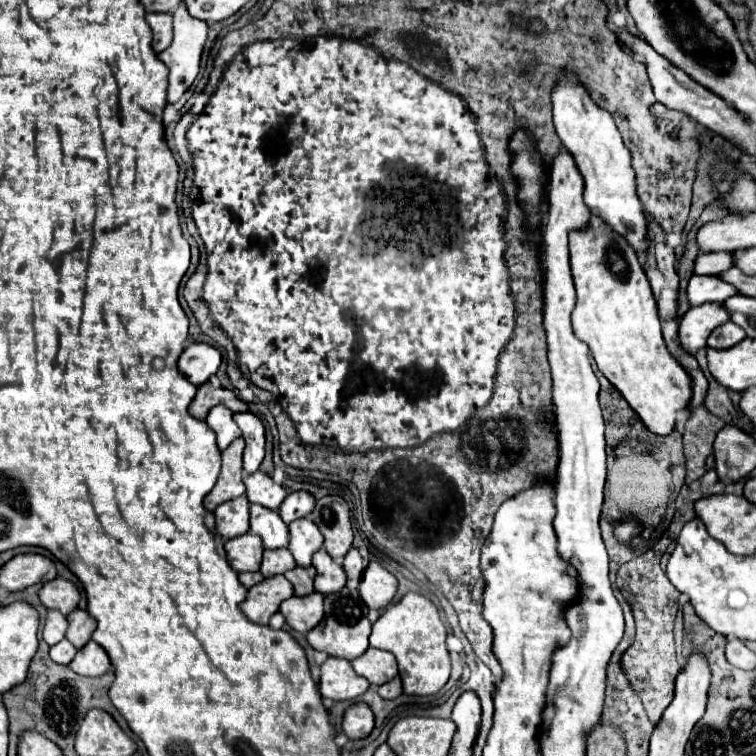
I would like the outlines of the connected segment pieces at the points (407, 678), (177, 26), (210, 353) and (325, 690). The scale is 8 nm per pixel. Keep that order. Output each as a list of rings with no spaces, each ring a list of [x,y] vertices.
[[[406,593],[398,603],[384,609],[372,625],[370,645],[394,653],[406,695],[434,695],[450,677],[446,627],[440,621],[436,605],[420,593]]]
[[[180,3],[178,9],[174,11],[174,41],[168,49],[164,49],[158,59],[170,69],[170,87],[168,87],[168,101],[178,101],[180,95],[192,85],[192,81],[196,79],[198,71],[200,71],[200,55],[206,43],[206,35],[208,35],[208,23],[202,19],[194,19],[188,13],[186,3]]]
[[[190,343],[178,359],[178,371],[196,387],[206,383],[220,367],[222,355],[208,343]]]
[[[328,657],[322,663],[320,693],[332,701],[354,701],[368,691],[370,683],[364,677],[358,677],[346,659]]]

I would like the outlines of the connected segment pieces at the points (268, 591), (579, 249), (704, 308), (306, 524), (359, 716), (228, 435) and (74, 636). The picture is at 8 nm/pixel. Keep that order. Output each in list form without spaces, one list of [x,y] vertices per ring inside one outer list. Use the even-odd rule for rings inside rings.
[[[274,575],[250,587],[246,599],[240,603],[240,609],[250,621],[258,625],[268,625],[268,619],[278,611],[280,603],[292,595],[294,589],[286,581],[286,577]]]
[[[594,215],[584,229],[570,231],[570,265],[578,293],[578,303],[572,311],[576,337],[588,343],[598,369],[622,393],[622,397],[638,413],[644,425],[658,435],[672,433],[676,427],[676,411],[688,407],[692,385],[688,373],[672,355],[668,355],[660,329],[658,305],[636,251],[620,233],[616,233],[612,227],[608,227],[608,223],[602,223]]]
[[[704,303],[698,307],[690,307],[686,315],[680,319],[678,337],[680,345],[686,353],[696,355],[706,347],[706,339],[714,327],[728,321],[728,313],[720,303]]]
[[[310,519],[292,521],[288,529],[290,529],[288,551],[294,555],[300,567],[310,567],[312,555],[322,547],[322,533]]]
[[[356,703],[352,705],[346,713],[344,713],[344,721],[342,721],[342,729],[350,739],[364,739],[370,735],[370,731],[374,729],[374,715],[370,711],[370,707]]]
[[[216,405],[210,409],[206,423],[216,433],[216,441],[218,441],[220,451],[224,451],[234,439],[240,437],[240,429],[232,419],[232,411],[222,407],[222,405]]]
[[[74,609],[68,615],[68,631],[66,631],[66,639],[76,647],[84,647],[90,641],[90,635],[96,629],[96,621],[84,611],[84,609]]]

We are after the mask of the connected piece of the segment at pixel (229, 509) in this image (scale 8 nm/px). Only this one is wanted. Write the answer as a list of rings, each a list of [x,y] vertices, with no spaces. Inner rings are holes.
[[[246,495],[234,499],[234,501],[226,501],[222,503],[216,511],[216,531],[224,537],[224,539],[232,539],[232,537],[240,537],[244,533],[248,533],[248,499]]]

